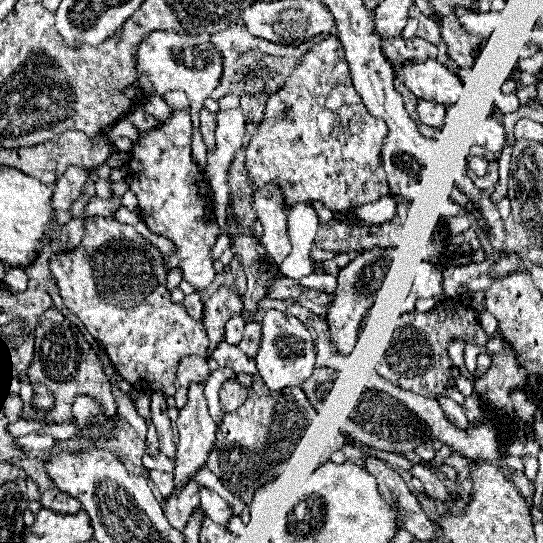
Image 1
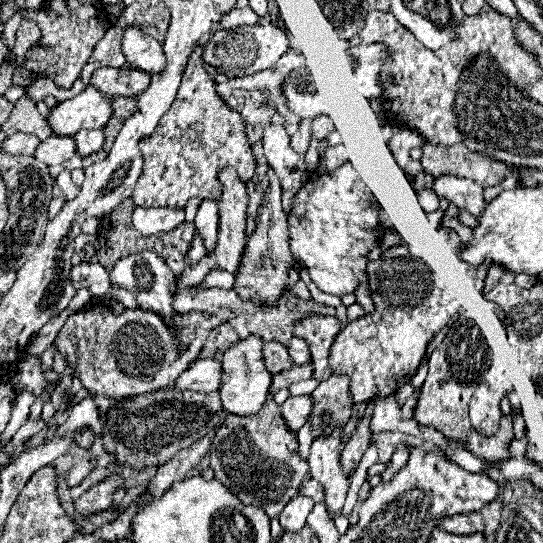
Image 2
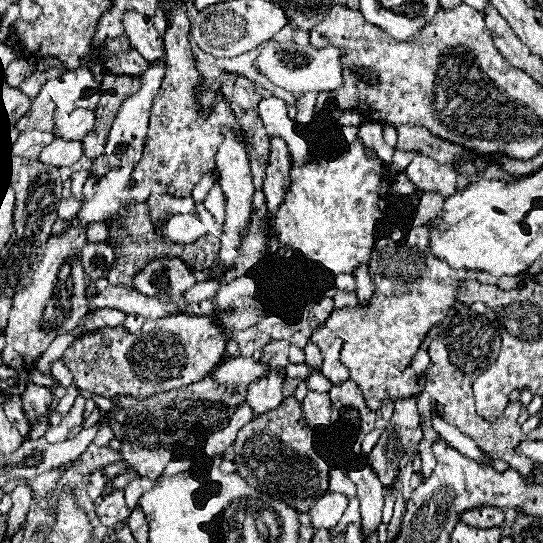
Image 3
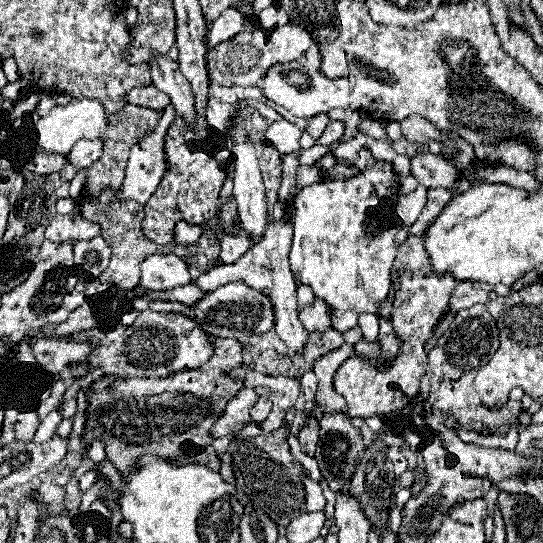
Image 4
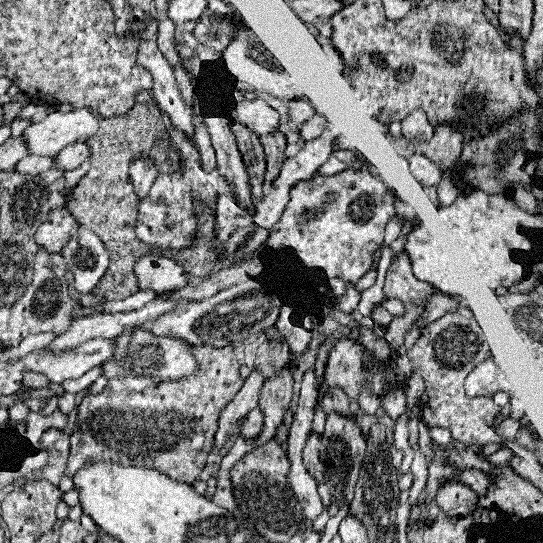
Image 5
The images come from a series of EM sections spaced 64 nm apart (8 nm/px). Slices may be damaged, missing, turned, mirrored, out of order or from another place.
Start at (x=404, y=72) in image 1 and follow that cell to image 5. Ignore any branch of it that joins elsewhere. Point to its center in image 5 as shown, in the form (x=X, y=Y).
(x=59, y=130)

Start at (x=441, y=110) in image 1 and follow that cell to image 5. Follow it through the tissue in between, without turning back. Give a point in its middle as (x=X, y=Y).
(x=72, y=157)

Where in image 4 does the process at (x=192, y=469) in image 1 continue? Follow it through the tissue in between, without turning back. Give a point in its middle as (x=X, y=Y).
(x=353, y=528)

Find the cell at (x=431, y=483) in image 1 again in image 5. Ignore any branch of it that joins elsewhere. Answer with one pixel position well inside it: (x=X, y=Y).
(x=72, y=532)

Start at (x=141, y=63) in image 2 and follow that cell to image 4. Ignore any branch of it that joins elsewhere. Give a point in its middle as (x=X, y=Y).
(x=168, y=78)

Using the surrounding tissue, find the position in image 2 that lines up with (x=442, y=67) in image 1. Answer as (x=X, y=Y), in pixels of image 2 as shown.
(x=83, y=92)

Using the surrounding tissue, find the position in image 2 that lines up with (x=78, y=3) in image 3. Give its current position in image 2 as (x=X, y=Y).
(x=77, y=29)

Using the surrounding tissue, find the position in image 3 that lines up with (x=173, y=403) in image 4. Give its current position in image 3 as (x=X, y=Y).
(x=181, y=411)

